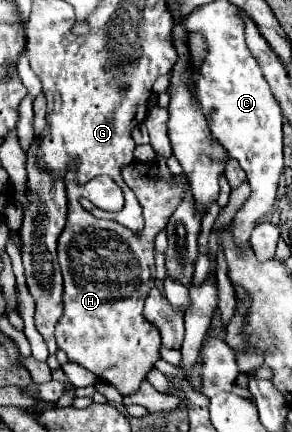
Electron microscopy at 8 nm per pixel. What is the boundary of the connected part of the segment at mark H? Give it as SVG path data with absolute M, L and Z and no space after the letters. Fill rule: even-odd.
M133 163L127 169L123 169L123 179L135 193L143 211L145 229L141 235L131 233L127 227L117 225L109 219L97 219L93 215L87 215L87 211L77 201L77 191L81 187L75 183L73 167L67 175L67 195L69 195L69 211L67 211L67 225L59 237L59 265L65 279L65 291L63 291L63 303L65 311L59 317L55 325L55 339L57 347L67 353L69 361L83 365L91 373L95 373L101 381L111 383L117 387L117 391L127 397L139 391L139 385L147 379L147 373L155 367L155 363L161 359L159 347L161 337L153 323L149 323L143 317L143 301L147 297L147 291L151 287L151 271L155 271L155 235L157 235L169 215L177 209L179 201L183 199L183 177L175 177L177 185L171 187L159 177L157 163Z

